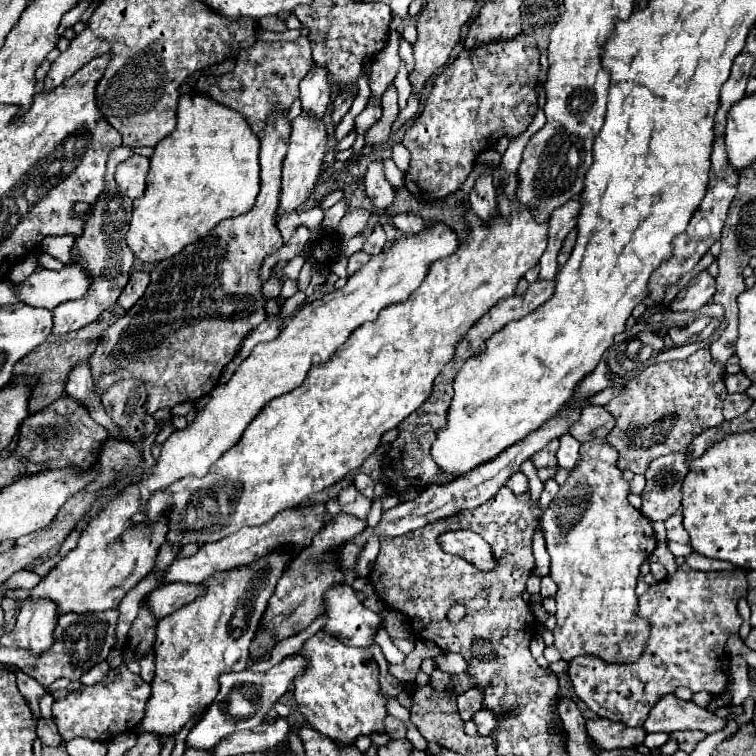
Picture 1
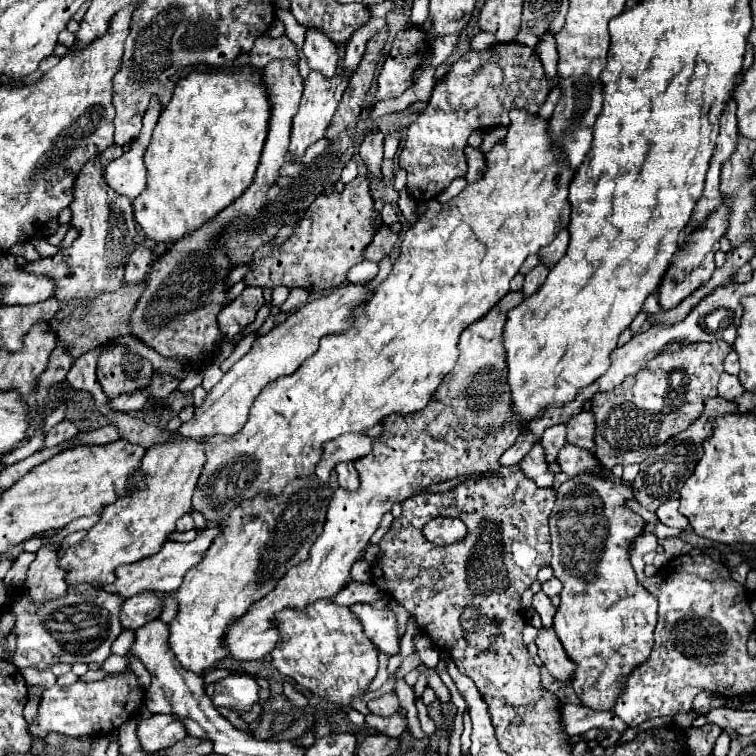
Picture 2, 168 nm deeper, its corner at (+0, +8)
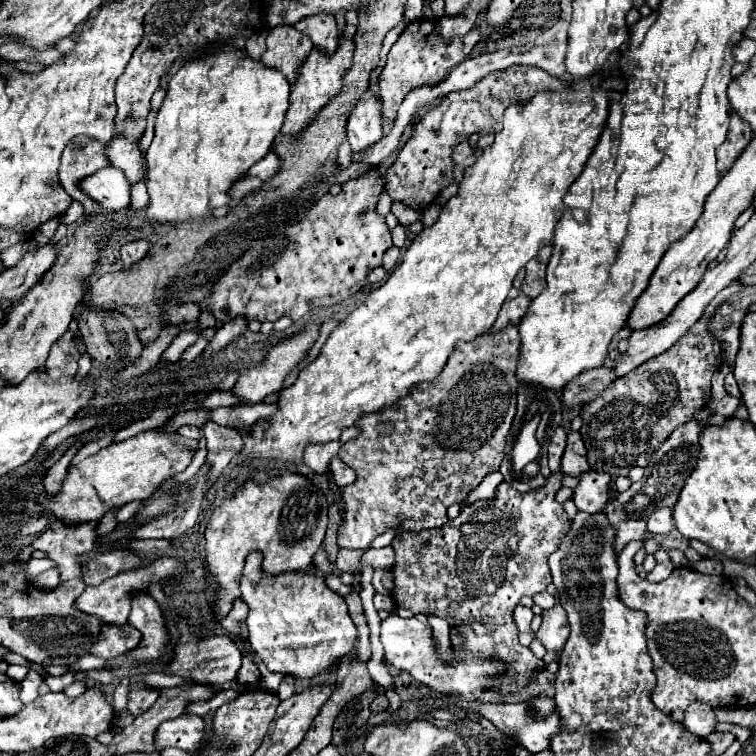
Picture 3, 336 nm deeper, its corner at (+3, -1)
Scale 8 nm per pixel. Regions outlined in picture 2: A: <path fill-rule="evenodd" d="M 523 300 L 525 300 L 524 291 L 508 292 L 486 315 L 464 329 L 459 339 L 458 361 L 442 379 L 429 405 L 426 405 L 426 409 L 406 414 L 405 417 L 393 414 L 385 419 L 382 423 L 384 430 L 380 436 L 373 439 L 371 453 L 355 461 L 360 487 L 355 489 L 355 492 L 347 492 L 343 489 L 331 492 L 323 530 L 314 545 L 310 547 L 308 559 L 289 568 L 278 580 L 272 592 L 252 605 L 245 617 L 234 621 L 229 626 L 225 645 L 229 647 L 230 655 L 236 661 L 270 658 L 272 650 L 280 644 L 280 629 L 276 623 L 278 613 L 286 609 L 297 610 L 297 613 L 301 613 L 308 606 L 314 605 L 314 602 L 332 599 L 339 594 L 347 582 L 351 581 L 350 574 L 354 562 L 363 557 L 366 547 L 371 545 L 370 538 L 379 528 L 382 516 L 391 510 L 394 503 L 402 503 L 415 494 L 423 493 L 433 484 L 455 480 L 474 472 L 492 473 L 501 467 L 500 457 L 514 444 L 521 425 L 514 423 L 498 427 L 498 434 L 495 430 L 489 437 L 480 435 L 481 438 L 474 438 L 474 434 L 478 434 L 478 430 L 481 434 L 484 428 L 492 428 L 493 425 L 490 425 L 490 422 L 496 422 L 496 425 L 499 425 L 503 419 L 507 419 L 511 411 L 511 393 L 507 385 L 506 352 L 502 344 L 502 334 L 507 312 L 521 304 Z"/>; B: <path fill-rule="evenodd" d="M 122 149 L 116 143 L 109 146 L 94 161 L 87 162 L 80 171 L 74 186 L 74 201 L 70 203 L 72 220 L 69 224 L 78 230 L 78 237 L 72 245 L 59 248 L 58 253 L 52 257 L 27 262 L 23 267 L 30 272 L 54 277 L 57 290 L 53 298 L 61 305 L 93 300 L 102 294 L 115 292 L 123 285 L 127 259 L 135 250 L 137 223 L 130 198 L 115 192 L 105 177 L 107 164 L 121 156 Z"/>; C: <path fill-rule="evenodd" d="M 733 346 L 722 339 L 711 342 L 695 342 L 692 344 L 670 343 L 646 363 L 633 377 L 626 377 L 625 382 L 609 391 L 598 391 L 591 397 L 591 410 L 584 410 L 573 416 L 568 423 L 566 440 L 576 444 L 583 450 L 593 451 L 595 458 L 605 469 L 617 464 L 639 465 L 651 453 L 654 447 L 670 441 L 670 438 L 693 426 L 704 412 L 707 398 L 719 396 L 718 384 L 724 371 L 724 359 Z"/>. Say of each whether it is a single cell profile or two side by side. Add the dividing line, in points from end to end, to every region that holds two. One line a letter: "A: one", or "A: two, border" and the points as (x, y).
A: one
B: one
C: two, border (590, 411), (595, 419), (593, 451)

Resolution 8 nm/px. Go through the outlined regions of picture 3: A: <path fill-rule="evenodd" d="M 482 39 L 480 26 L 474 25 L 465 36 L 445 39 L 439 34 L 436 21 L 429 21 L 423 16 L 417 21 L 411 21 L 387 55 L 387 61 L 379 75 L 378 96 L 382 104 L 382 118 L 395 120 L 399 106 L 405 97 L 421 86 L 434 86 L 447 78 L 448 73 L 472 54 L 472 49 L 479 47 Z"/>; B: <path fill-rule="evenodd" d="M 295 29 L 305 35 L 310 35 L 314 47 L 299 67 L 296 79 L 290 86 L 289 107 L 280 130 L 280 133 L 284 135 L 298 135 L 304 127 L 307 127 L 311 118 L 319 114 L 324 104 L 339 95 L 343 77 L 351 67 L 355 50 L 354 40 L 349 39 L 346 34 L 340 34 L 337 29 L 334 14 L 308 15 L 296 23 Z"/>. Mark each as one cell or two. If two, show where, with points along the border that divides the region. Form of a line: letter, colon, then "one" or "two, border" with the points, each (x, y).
A: one
B: two, border (340, 34), (336, 48), (331, 54), (327, 54), (318, 46), (314, 46)

